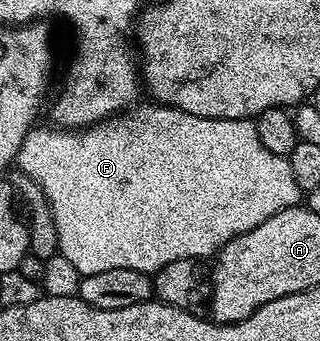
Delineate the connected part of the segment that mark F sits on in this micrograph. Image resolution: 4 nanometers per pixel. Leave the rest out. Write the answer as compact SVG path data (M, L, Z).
M138 103L118 115L76 130L66 130L60 126L50 126L51 128L34 126L27 134L27 138L23 138L23 146L19 146L16 167L21 167L18 168L20 175L31 178L36 191L46 196L58 231L57 251L75 266L80 277L99 274L103 270L139 270L155 274L163 266L179 262L179 258L192 260L201 260L206 258L205 256L213 258L233 236L243 234L247 230L255 230L255 226L267 222L267 218L271 218L276 212L281 212L284 208L296 208L302 203L303 193L292 177L288 159L272 153L264 146L259 138L257 125L252 119L216 120L187 114L169 104L148 103Z

